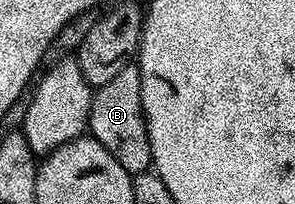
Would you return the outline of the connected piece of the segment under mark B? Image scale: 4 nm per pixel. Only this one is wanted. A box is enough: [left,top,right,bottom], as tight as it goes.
[88,62,151,174]

